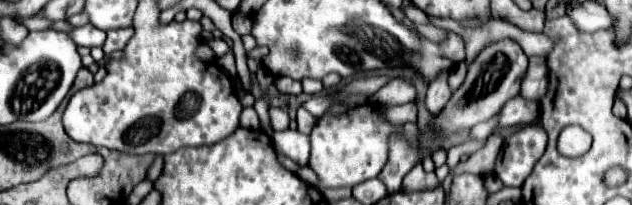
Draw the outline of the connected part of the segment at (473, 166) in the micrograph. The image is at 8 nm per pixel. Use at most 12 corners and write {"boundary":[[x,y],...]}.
{"boundary":[[491,135],[487,145],[459,163],[455,173],[493,175],[503,139]]}

